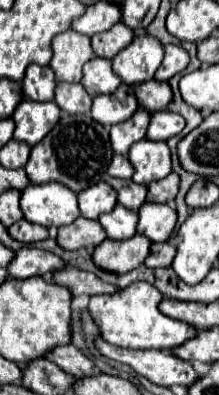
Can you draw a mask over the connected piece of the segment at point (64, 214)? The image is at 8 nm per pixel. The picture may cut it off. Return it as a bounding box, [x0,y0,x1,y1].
[20,183,80,227]

